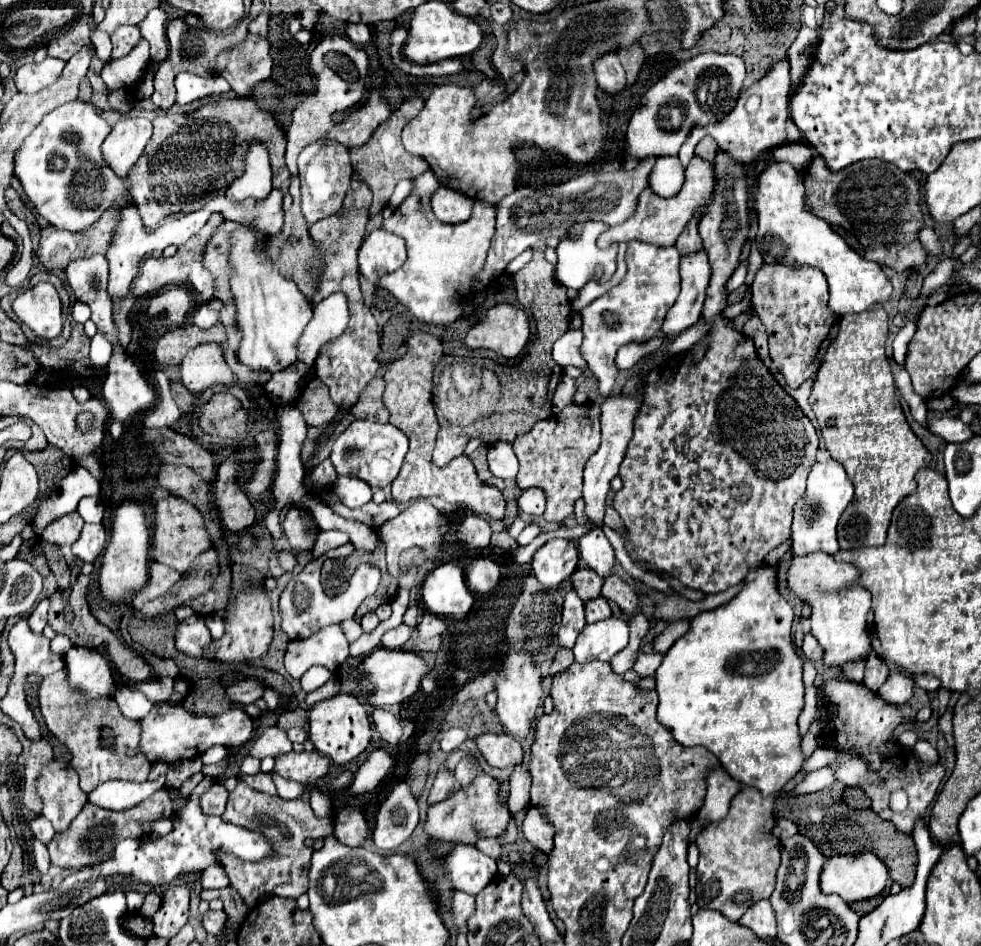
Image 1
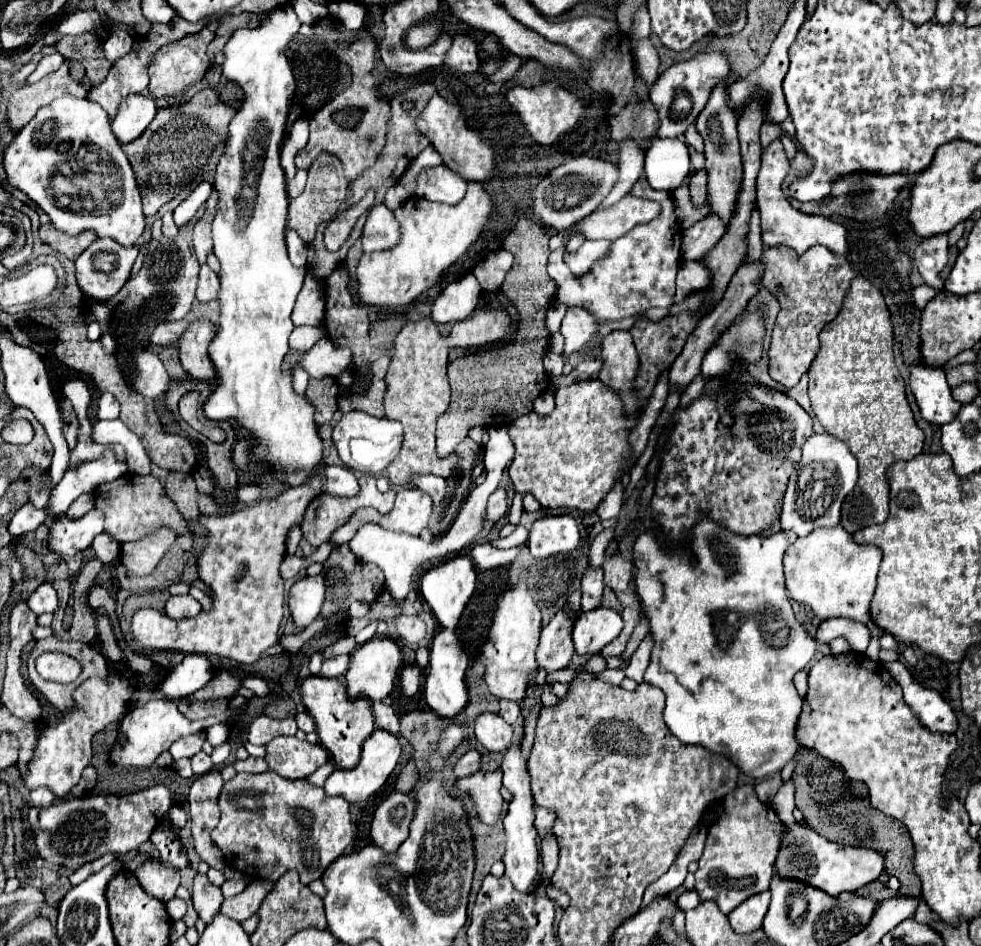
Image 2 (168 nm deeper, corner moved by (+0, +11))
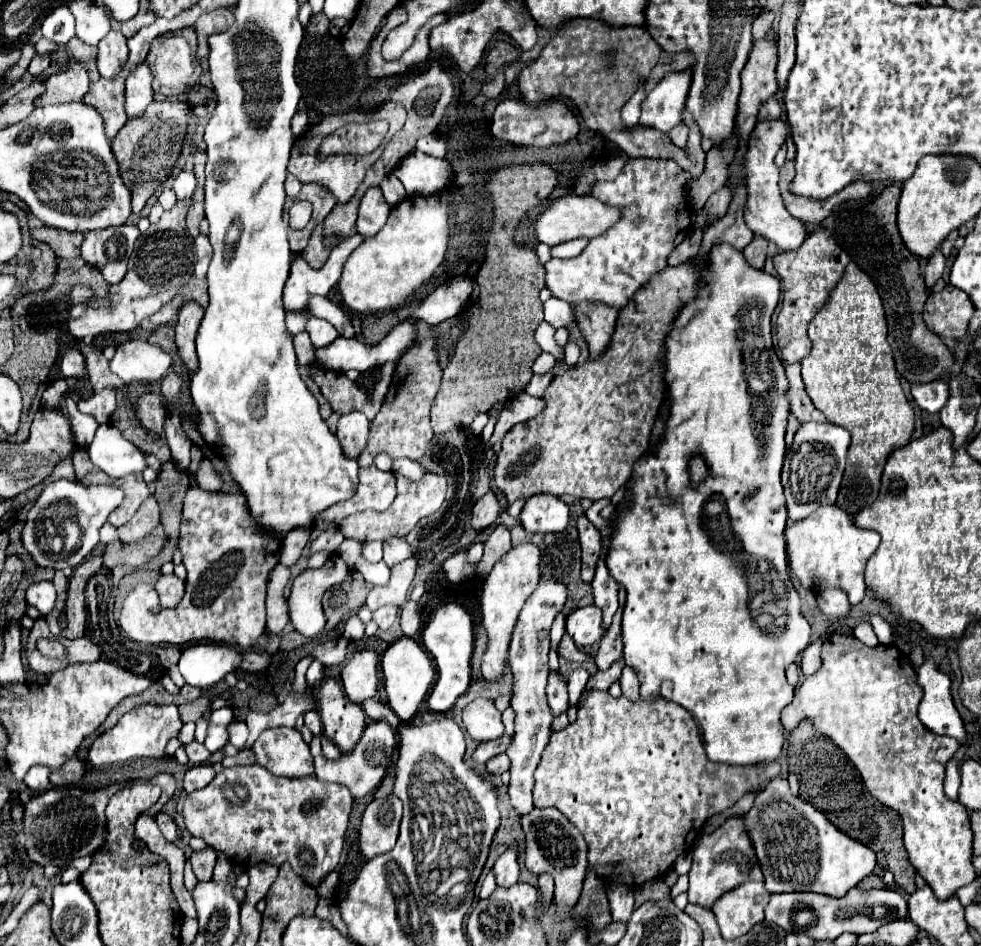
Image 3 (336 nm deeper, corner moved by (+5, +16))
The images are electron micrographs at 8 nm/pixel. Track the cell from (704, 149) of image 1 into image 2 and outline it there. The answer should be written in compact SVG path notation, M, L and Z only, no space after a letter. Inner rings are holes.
M691 125L691 129L687 129L685 139L687 139L687 145L691 145L697 153L703 153L703 137L699 135L699 131L697 131L695 125Z

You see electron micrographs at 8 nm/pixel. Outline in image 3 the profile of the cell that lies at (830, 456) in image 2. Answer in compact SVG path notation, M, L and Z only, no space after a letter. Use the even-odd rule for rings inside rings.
M806 422L798 428L792 446L784 458L782 486L788 500L788 520L802 520L822 504L834 504L850 446L848 430L830 422Z

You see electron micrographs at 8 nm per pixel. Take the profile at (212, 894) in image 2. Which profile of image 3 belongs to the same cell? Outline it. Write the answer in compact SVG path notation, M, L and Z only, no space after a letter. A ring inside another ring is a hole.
M206 846L204 850L192 852L190 862L192 862L192 870L194 870L196 878L198 880L210 880L212 870L216 866L216 860L218 860L218 854L216 854L216 850L212 846Z

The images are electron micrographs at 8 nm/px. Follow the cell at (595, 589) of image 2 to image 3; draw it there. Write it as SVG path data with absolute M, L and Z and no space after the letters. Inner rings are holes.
M580 514L578 518L578 534L580 534L580 544L582 544L582 582L590 582L594 578L596 562L600 558L602 534L586 518L586 514Z

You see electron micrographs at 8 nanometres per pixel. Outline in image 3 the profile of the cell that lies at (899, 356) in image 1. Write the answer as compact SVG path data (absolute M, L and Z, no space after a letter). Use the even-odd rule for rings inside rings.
M942 380L928 382L928 384L914 384L912 396L922 410L936 414L936 412L942 410L942 406L948 400L948 384L942 382Z

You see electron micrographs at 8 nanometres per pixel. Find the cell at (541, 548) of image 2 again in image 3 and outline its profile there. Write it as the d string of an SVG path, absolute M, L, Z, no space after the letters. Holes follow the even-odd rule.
M552 494L530 496L522 508L520 522L526 532L562 532L568 526L568 506Z

